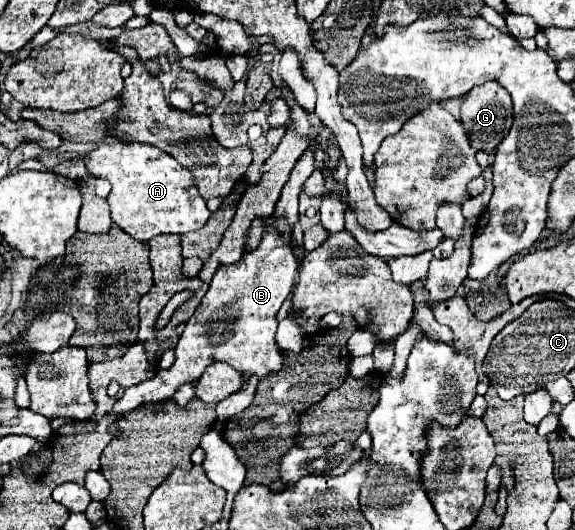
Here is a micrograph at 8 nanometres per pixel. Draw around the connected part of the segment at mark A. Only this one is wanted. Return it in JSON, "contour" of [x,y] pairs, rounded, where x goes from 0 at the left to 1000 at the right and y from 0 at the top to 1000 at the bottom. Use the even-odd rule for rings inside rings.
{"contour":[[[174,274],[153,292],[150,311],[157,330],[181,334],[195,345],[195,360],[188,368],[195,417],[237,455],[257,455],[261,447],[285,440],[320,443],[330,436],[344,436],[365,413],[358,379],[337,353],[330,323],[268,274]]]}

